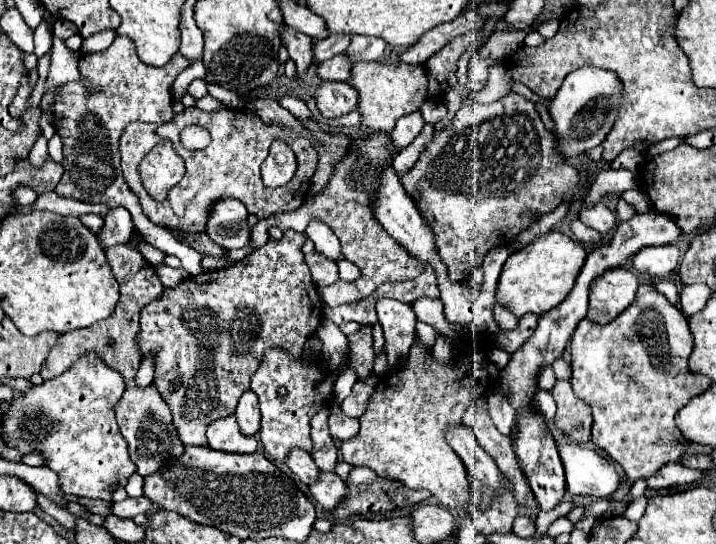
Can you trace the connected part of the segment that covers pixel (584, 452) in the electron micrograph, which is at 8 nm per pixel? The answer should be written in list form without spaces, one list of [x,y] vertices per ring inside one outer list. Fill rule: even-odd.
[[[572,445],[558,447],[564,469],[566,469],[566,485],[572,497],[592,495],[592,497],[610,497],[620,487],[620,475],[614,465],[608,463],[592,449]]]

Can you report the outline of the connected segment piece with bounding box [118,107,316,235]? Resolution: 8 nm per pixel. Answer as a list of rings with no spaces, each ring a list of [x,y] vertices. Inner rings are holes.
[[[196,107],[184,109],[184,113],[174,115],[172,121],[164,125],[152,125],[152,123],[130,123],[122,137],[120,137],[120,167],[124,173],[124,179],[128,187],[138,195],[140,205],[144,209],[144,215],[156,225],[162,225],[170,231],[182,231],[182,233],[202,233],[204,231],[204,219],[208,215],[208,207],[218,199],[238,199],[246,206],[250,215],[256,215],[259,219],[270,217],[274,213],[294,211],[306,201],[306,193],[310,187],[310,179],[316,171],[316,149],[312,149],[312,143],[296,133],[294,129],[284,129],[284,125],[266,125],[248,109],[220,109],[220,111],[200,111]],[[188,125],[200,125],[210,135],[212,141],[202,151],[188,151],[180,143],[180,131]],[[156,139],[170,139],[176,153],[182,155],[186,163],[186,175],[184,179],[174,185],[168,191],[168,197],[164,201],[154,201],[142,187],[140,175],[138,175],[138,163],[142,157],[154,147]],[[274,139],[282,139],[290,145],[290,149],[296,155],[296,175],[288,185],[282,187],[266,187],[260,177],[260,165],[268,157],[268,147]]]

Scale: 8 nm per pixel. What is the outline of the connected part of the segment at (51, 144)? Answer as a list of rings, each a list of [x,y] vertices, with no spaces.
[[[54,135],[50,141],[48,141],[48,155],[60,163],[62,161],[62,141],[60,141],[60,135]]]

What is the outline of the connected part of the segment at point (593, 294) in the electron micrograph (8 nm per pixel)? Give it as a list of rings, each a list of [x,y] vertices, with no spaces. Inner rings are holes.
[[[620,267],[610,269],[608,273],[596,277],[590,289],[590,307],[588,307],[588,321],[606,325],[614,321],[636,297],[640,281],[636,273]]]

